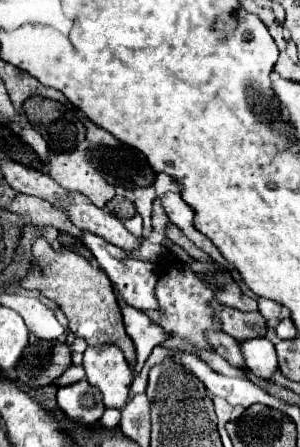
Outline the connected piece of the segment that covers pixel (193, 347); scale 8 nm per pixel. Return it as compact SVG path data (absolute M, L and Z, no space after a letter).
M174 264L160 272L156 298L160 302L160 310L146 314L152 322L160 324L166 332L172 334L172 338L162 346L178 348L186 354L196 354L198 348L210 350L210 344L206 342L206 330L220 330L220 326L214 322L214 312L220 308L220 302L214 298L214 292L190 270L188 264Z

